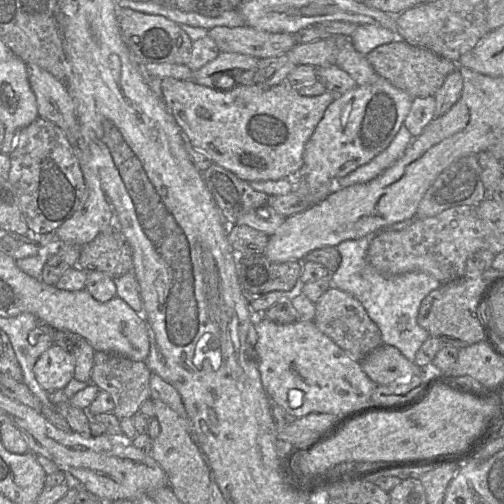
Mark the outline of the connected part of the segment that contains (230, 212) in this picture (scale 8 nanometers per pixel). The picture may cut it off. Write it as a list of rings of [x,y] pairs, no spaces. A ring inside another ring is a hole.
[[[214,162],[202,172],[202,177],[227,225],[234,225],[250,210],[267,205],[269,195],[254,190],[249,182]]]

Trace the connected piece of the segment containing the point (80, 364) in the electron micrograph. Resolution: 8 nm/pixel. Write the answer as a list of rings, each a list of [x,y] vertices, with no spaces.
[[[56,330],[54,344],[67,350],[75,360],[74,379],[80,382],[91,382],[91,372],[94,362],[95,350],[92,345],[79,334]]]

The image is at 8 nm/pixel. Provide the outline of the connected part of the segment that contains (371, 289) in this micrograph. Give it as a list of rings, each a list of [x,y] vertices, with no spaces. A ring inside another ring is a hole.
[[[408,219],[387,225],[360,239],[341,242],[336,246],[341,255],[341,263],[338,269],[330,274],[332,287],[351,294],[362,303],[369,317],[381,330],[382,343],[398,348],[412,362],[415,361],[416,353],[422,344],[431,337],[430,333],[418,323],[420,305],[423,299],[442,283],[422,272],[383,274],[367,261],[367,250],[372,240],[379,234],[404,230],[412,224],[413,220]]]

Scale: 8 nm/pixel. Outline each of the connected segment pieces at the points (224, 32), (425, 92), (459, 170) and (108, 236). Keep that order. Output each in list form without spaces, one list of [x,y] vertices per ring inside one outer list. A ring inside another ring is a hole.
[[[247,25],[240,27],[216,26],[208,31],[220,52],[246,54],[258,59],[286,54],[297,43],[288,33],[272,33]]]
[[[398,38],[389,44],[378,46],[365,56],[381,78],[412,98],[434,96],[447,76],[458,68],[457,63]]]
[[[470,154],[452,162],[443,170],[421,199],[415,218],[429,218],[455,206],[476,206],[488,197],[481,180],[478,155]]]
[[[113,223],[81,247],[77,266],[88,272],[100,271],[118,278],[133,270],[131,246],[120,228]]]

